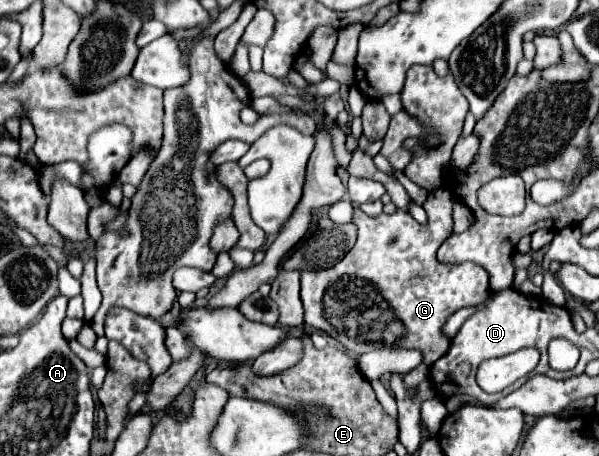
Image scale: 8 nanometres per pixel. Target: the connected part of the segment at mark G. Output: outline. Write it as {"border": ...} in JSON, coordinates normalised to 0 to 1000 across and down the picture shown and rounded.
{"border":[[[745,404],[718,421],[708,447],[711,469],[715,469],[711,491],[698,491],[674,461],[664,461],[654,474],[638,469],[638,474],[618,478],[604,461],[594,456],[588,474],[588,491],[598,504],[591,544],[561,583],[548,592],[504,596],[501,649],[508,667],[508,706],[521,719],[544,728],[558,746],[564,746],[591,781],[634,768],[634,763],[651,763],[651,768],[698,763],[708,776],[706,796],[716,805],[725,798],[735,781],[745,776],[751,759],[751,746],[745,746],[735,728],[745,697],[768,675],[805,667],[818,636],[815,601],[808,588],[798,588],[795,579],[748,583],[728,570],[728,548],[738,539],[745,522],[755,518],[758,443],[761,443],[761,430],[751,421]]]}

